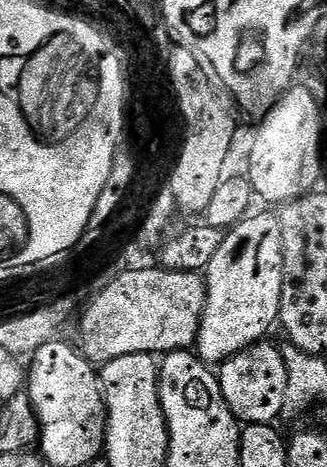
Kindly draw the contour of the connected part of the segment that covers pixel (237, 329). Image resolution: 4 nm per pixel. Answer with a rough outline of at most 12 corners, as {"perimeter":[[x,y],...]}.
{"perimeter":[[250,214],[204,269],[195,351],[220,365],[281,315],[281,217]]}

